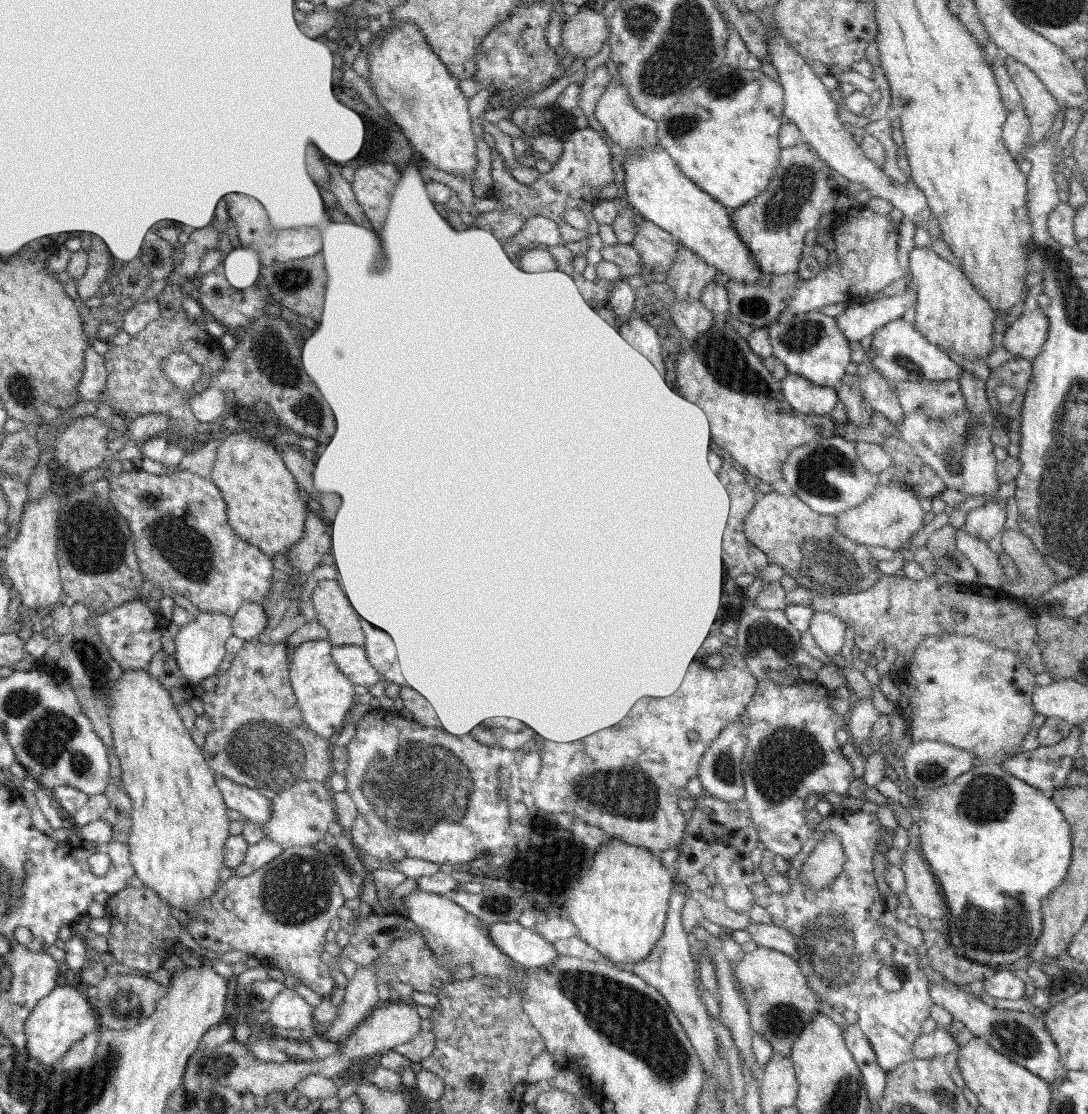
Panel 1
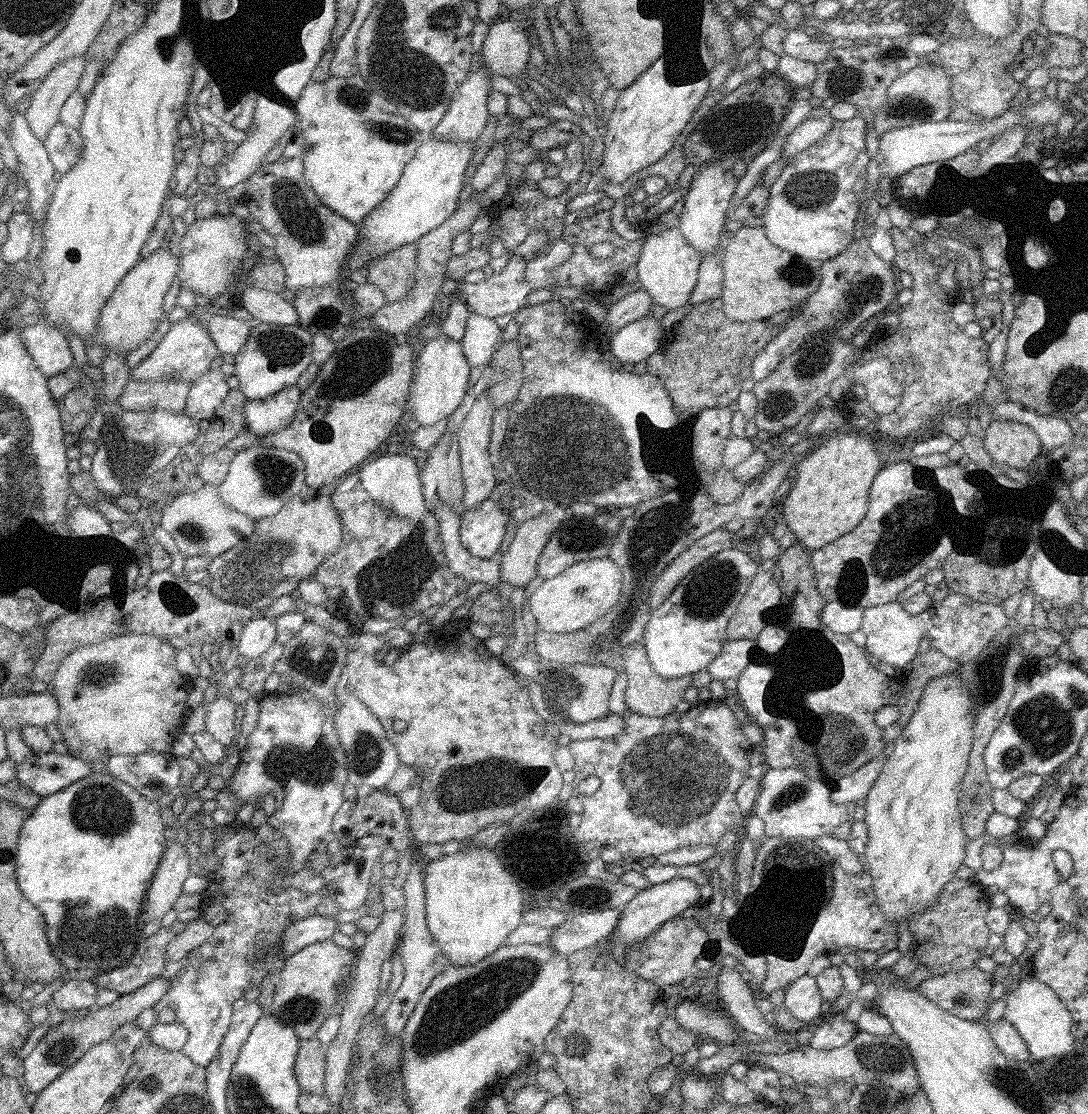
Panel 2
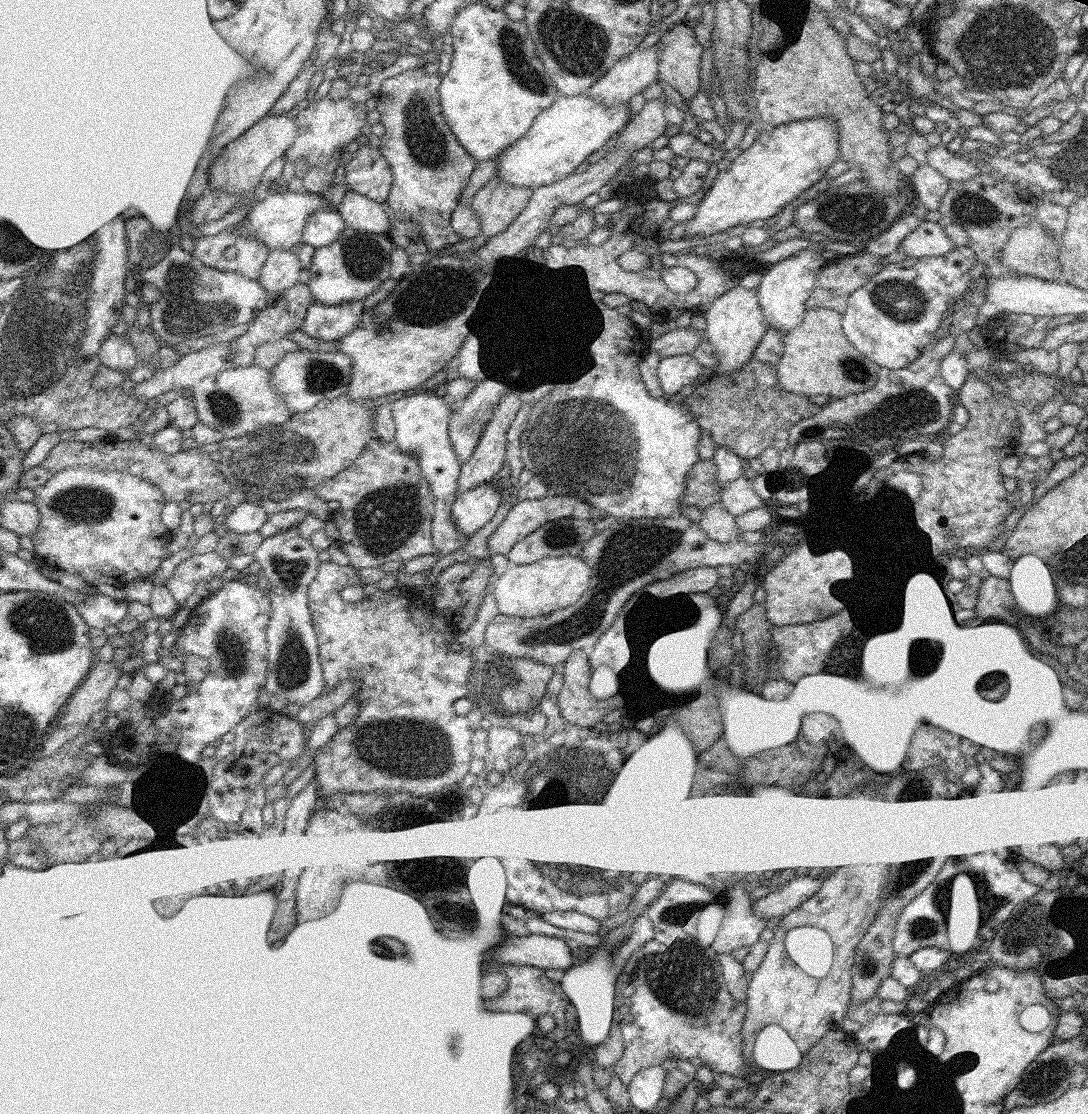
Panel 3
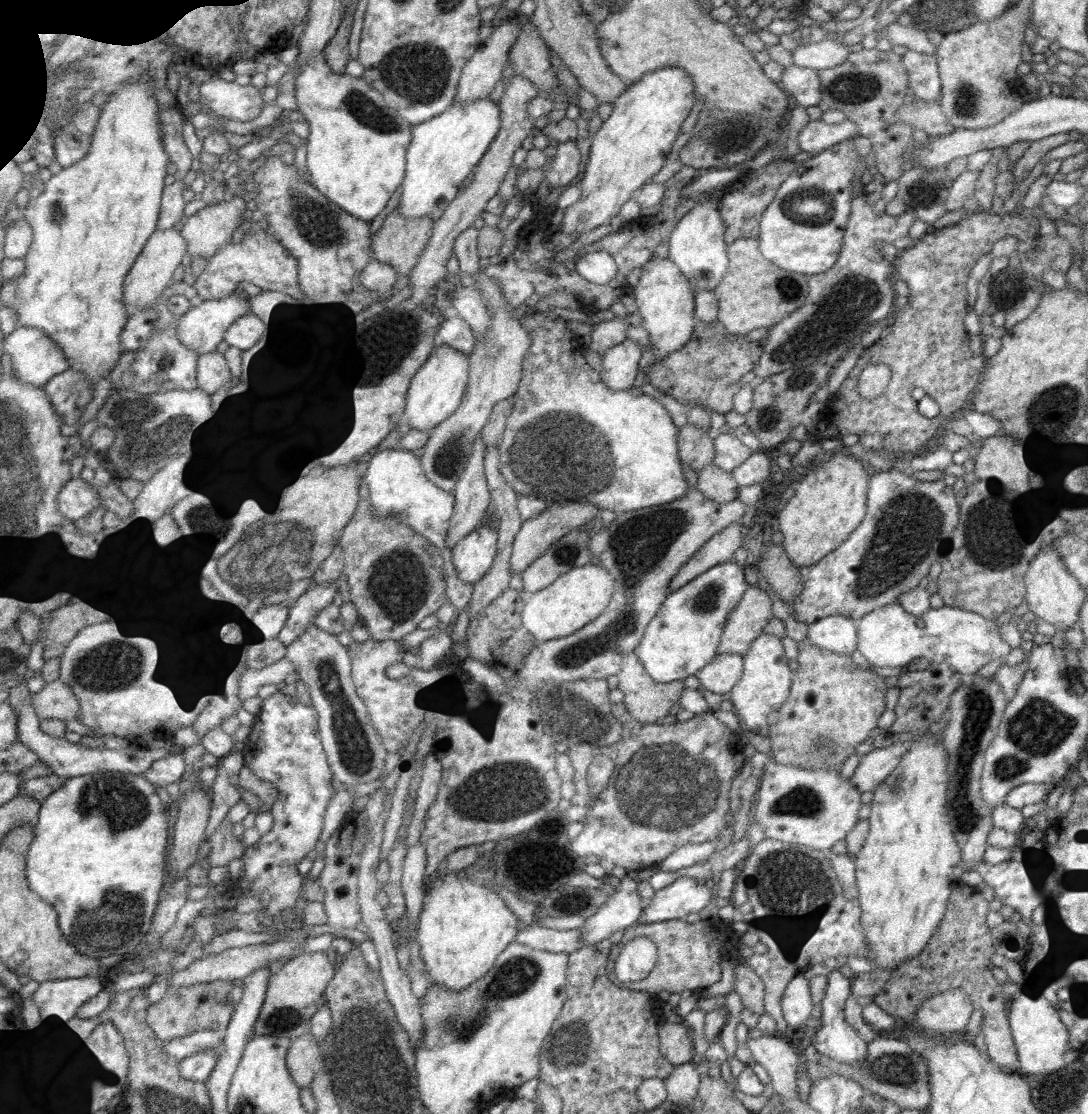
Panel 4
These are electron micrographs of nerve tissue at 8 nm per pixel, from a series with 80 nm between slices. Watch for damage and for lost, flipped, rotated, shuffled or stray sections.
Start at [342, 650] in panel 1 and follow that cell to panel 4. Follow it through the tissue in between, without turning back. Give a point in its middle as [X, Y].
[723, 672]

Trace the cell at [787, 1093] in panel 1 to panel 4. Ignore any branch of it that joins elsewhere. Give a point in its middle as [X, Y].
[304, 1051]

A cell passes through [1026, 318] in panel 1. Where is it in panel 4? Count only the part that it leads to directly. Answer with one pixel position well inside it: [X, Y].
[36, 359]

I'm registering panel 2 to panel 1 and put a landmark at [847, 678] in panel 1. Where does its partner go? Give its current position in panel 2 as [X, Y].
[235, 687]

